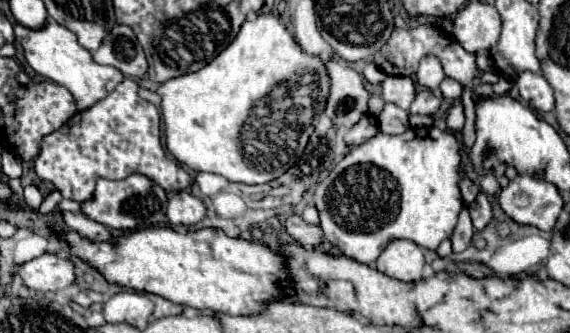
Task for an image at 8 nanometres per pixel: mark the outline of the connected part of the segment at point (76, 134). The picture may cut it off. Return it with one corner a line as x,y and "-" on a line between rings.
132,78
122,80
106,98
76,112
60,130
44,136
34,170
42,180
52,182
64,198
84,202
92,196
96,180
122,180
130,174
144,174
166,192
180,192
192,186
194,178
176,160
170,160
160,142
160,112
138,96

